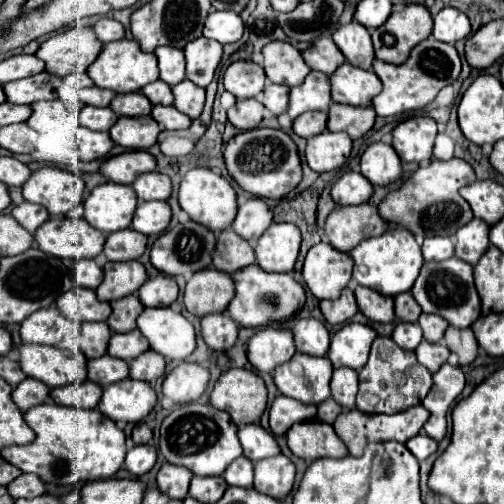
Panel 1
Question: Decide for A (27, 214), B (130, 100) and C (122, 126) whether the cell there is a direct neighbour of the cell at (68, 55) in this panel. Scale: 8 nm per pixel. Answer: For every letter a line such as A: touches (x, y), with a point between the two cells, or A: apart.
A: apart
B: apart
C: apart

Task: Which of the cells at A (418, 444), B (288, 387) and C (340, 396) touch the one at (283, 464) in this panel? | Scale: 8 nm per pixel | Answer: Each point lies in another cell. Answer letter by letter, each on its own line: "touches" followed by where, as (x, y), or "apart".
A: apart
B: apart
C: apart

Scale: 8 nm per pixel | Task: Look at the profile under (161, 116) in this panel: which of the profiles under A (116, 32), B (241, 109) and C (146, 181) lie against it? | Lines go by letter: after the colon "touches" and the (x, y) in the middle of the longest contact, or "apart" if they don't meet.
A: apart
B: apart
C: apart

